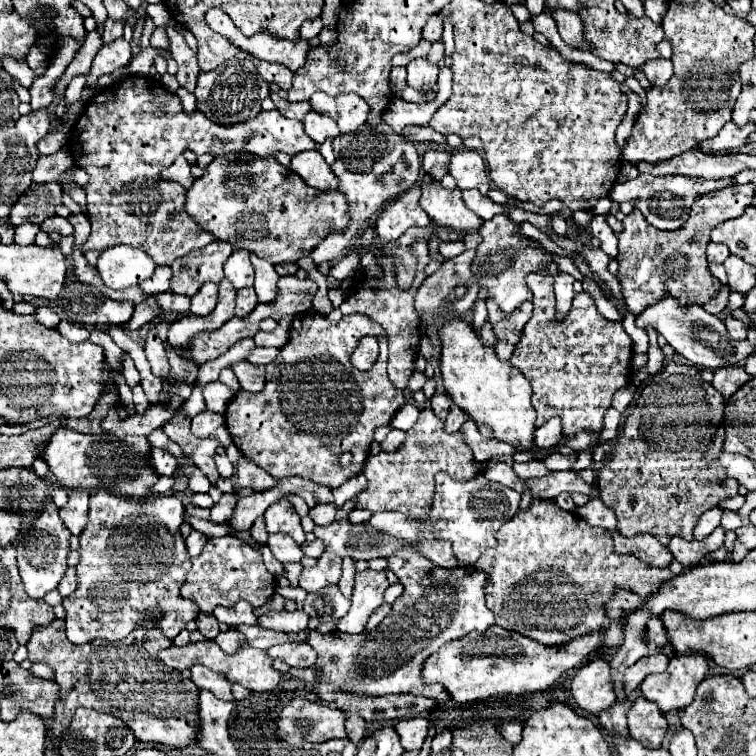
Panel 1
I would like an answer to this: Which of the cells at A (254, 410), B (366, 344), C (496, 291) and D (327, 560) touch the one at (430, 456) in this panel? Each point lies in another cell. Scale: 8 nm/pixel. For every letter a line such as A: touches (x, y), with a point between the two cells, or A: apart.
A: touches (363, 464)
B: apart
C: apart
D: apart

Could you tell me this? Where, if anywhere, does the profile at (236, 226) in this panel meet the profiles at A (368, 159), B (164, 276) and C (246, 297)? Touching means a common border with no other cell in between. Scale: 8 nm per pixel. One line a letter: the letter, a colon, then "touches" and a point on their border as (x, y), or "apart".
A: touches (336, 230)
B: apart
C: apart

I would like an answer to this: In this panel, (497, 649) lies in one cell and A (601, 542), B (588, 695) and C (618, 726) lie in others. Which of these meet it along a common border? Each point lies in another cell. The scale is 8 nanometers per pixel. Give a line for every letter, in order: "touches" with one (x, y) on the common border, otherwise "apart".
A: touches (547, 645)
B: touches (580, 666)
C: apart

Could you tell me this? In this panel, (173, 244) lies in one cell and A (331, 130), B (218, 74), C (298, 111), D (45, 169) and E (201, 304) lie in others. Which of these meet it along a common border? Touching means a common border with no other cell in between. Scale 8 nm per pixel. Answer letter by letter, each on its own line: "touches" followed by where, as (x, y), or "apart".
A: touches (307, 133)
B: touches (223, 123)
C: touches (287, 117)
D: touches (71, 156)
E: apart

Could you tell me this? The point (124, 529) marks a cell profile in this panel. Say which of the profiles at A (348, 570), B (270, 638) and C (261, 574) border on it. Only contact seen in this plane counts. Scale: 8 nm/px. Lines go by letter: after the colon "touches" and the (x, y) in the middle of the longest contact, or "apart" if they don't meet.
A: apart
B: apart
C: touches (182, 586)

